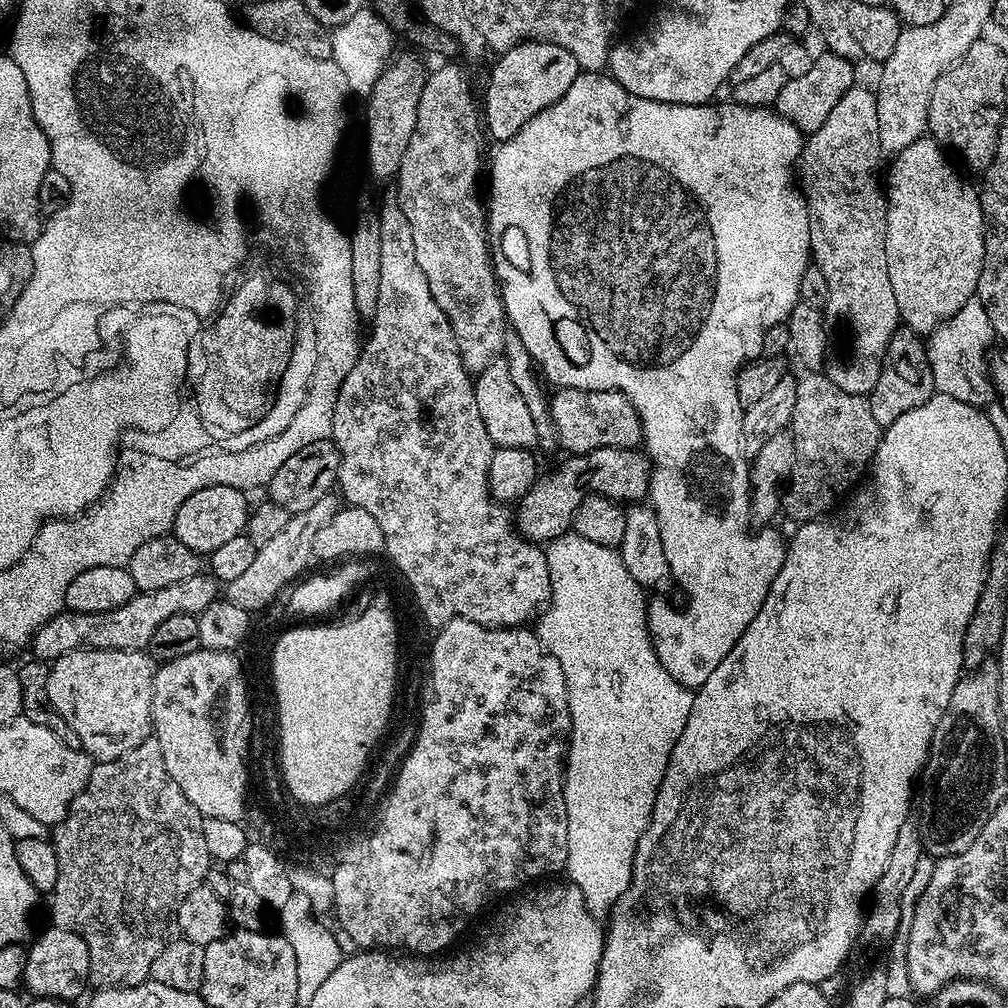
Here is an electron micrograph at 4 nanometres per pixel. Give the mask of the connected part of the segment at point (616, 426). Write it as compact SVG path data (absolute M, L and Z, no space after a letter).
M581 388L555 389L548 401L559 447L573 456L585 456L587 452L603 448L636 448L644 431L634 406L621 392L599 392Z

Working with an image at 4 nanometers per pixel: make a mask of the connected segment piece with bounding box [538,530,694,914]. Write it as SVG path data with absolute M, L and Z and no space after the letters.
M569 530L547 545L546 555L550 570L552 599L548 601L539 617L541 620L538 635L545 650L554 658L558 658L558 666L562 666L562 674L566 678L566 694L570 702L570 718L572 719L572 735L568 738L568 751L564 766L564 805L568 819L566 876L571 883L578 886L578 890L582 890L582 898L586 898L588 909L594 914L601 914L600 912L607 913L611 909L612 905L624 895L629 882L632 881L632 859L636 853L638 838L642 838L646 826L652 820L654 802L662 778L666 774L670 754L686 726L686 718L690 718L690 706L694 692L693 689L682 686L677 680L670 678L670 670L666 670L666 666L662 666L652 645L652 636L648 632L649 601L644 600L645 589L634 580L629 570L626 570L626 563L623 562L616 548L607 548L598 542L591 541L590 538L580 536L575 530Z

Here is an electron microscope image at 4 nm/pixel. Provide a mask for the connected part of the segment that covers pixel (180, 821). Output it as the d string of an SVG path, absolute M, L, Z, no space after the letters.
M155 738L143 740L134 751L122 754L113 760L101 760L93 767L90 778L81 792L73 798L68 806L68 816L62 823L51 829L50 839L54 846L54 854L58 854L58 882L54 882L54 890L47 897L48 912L52 915L51 923L62 930L70 930L86 942L86 950L90 950L91 979L100 986L113 988L133 988L144 983L152 975L154 958L162 954L167 946L170 933L174 928L176 908L191 890L203 885L210 861L206 850L206 838L202 838L202 822L198 809L180 792L179 786L172 783L170 774L166 774L166 762L162 762L162 750Z

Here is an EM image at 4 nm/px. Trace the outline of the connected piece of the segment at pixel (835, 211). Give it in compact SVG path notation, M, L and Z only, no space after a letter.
M860 87L838 98L819 130L807 137L798 161L798 180L810 218L810 256L828 279L826 308L852 335L844 364L833 359L826 374L852 398L871 393L886 346L902 324L886 256L888 202L882 187L876 94Z

